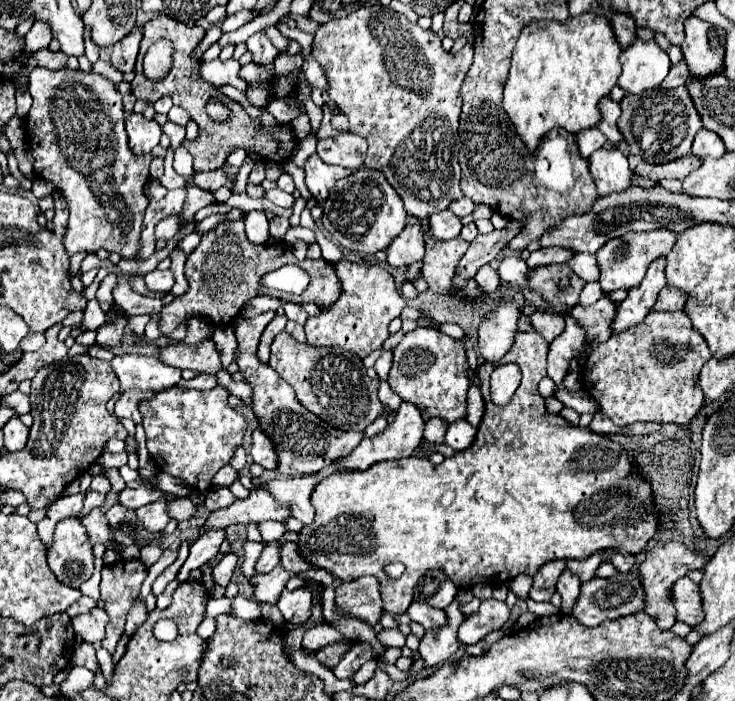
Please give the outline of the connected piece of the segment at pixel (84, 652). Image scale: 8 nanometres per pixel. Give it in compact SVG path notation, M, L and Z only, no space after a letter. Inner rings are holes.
M83 642L83 644L75 650L71 664L73 664L73 666L85 666L85 668L97 672L97 670L99 670L99 662L97 662L97 658L95 658L95 648L93 648L89 642Z

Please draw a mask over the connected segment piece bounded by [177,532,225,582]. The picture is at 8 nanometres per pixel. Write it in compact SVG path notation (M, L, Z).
M207 532L197 542L193 542L191 548L189 548L189 558L181 566L181 570L177 574L177 580L185 582L191 570L195 570L201 564L205 564L207 560L215 558L223 540L225 540L225 532Z

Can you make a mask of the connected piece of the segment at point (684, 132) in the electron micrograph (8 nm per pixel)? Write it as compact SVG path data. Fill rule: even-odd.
M685 86L673 88L673 90L647 90L637 96L629 94L621 100L621 110L623 110L623 114L617 122L617 126L629 144L629 152L633 156L641 154L643 160L651 162L651 164L665 164L665 162L687 156L691 152L695 134L703 128L701 118L697 114ZM647 128L655 130L659 134L659 140L647 152L643 152L641 146L643 146L643 136L645 136Z

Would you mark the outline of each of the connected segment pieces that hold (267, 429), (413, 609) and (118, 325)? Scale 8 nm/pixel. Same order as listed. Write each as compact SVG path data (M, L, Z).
M265 312L257 318L239 318L235 326L235 336L239 342L239 370L245 376L245 382L253 390L253 404L251 410L255 412L261 430L269 436L269 440L275 446L277 452L277 472L281 476L307 476L313 472L319 472L327 464L345 458L353 452L353 448L361 442L361 432L343 432L337 428L331 428L321 418L311 414L303 404L299 404L295 390L281 380L279 374L275 374L267 364L263 364L257 356L257 346L261 332L271 322L275 312Z
M411 602L411 606L407 608L407 614L411 620L423 624L423 628L435 628L445 620L445 612L439 608L433 608L427 602Z
M115 306L111 308L111 312L115 314L115 320L111 322L105 322L99 330L97 330L97 344L99 346L119 346L121 344L121 338L123 338L123 332L125 332L125 326L127 326L127 316L117 312Z

